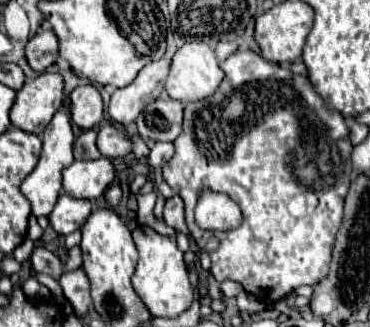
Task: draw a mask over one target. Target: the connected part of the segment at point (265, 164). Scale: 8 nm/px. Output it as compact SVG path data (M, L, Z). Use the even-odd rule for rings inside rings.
M237 51L237 53L233 53L231 57L227 57L221 63L221 69L225 73L225 79L221 81L219 89L213 95L209 95L209 97L205 97L201 101L193 101L193 103L185 105L183 133L175 139L175 155L173 155L173 159L163 165L163 177L171 185L171 189L183 197L187 227L189 227L191 235L195 237L199 249L203 249L211 237L219 239L219 247L215 251L209 251L213 277L217 281L225 281L225 279L237 281L237 283L243 285L243 289L247 293L255 295L259 301L275 303L281 297L285 297L287 293L295 291L299 285L311 285L313 287L327 275L335 231L339 229L339 223L341 223L341 217L343 217L343 199L345 199L349 183L351 183L351 159L349 159L351 143L349 143L349 137L347 137L347 125L345 125L343 115L339 115L337 111L329 111L325 107L323 99L313 91L313 87L311 87L311 83L309 83L309 79L305 75L301 75L301 93L299 93L297 87L295 87L295 75L287 67L265 61L255 51ZM201 189L213 189L213 191L223 191L223 193L231 195L231 199L235 199L239 203L241 211L243 211L243 223L233 231L211 231L211 233L207 233L207 231L199 229L195 219L193 219L193 209L195 209L195 203L197 203L197 193Z

